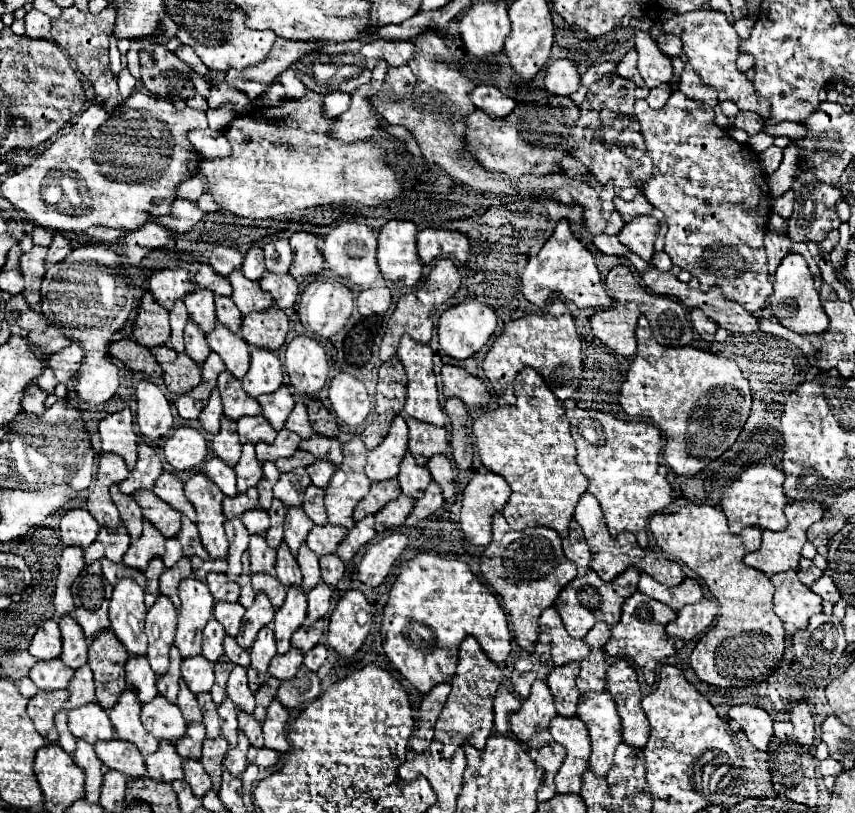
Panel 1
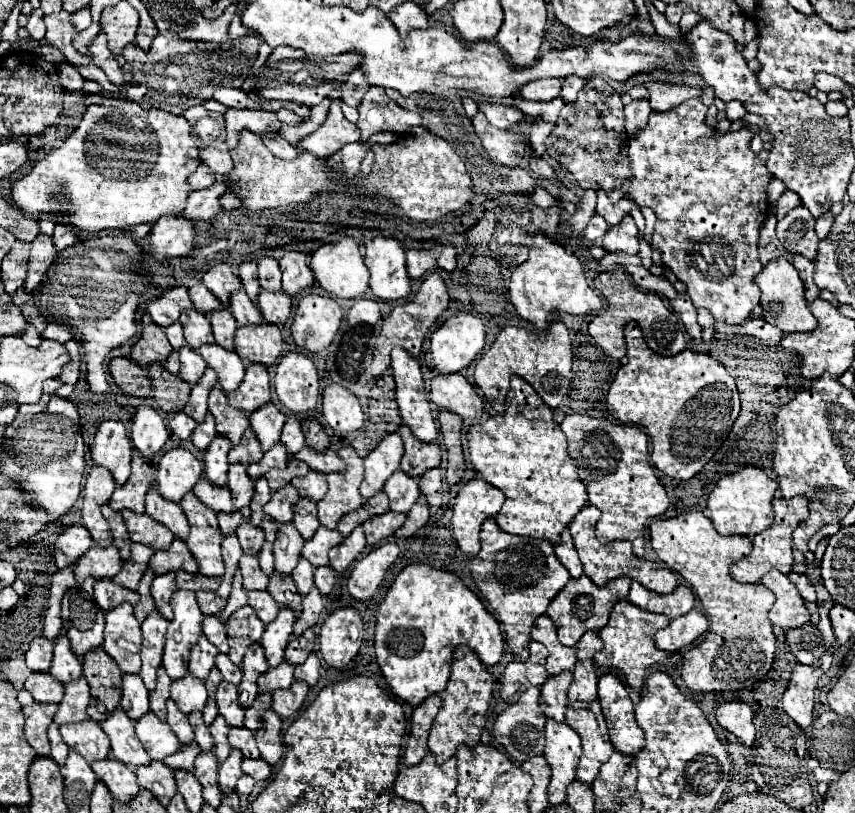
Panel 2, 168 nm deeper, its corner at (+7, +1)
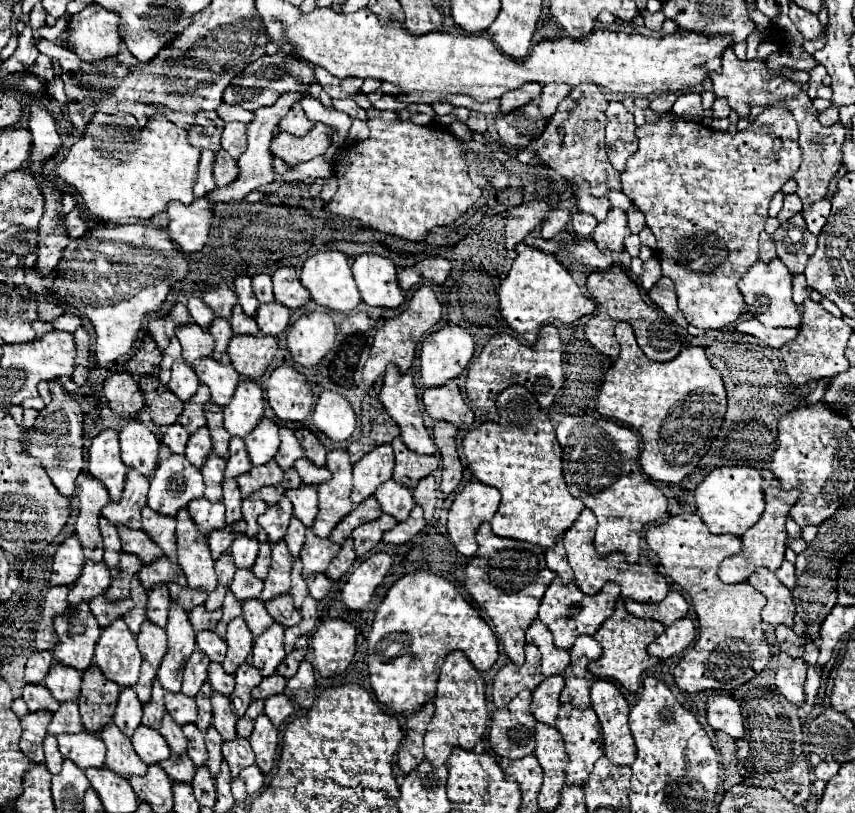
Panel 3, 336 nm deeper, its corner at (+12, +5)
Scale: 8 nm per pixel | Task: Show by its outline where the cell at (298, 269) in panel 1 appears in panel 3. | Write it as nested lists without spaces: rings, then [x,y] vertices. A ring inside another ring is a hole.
[[[281,266],[273,272],[275,300],[287,308],[301,308],[309,300],[309,290],[299,282],[293,266]]]

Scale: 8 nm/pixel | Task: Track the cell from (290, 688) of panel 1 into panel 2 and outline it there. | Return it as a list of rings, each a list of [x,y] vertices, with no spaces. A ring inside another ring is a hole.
[[[294,682],[288,690],[276,690],[272,694],[272,710],[280,718],[290,718],[302,708],[306,694],[308,694],[308,686],[304,682]]]

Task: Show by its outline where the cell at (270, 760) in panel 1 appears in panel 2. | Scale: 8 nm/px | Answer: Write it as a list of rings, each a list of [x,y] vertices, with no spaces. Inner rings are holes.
[[[258,758],[258,760],[244,760],[242,762],[242,772],[252,776],[258,782],[270,778],[270,766],[262,758]]]

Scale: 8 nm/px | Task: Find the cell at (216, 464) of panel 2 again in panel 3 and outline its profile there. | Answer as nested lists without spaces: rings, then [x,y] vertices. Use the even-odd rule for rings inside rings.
[[[211,452],[205,458],[205,464],[201,466],[203,478],[205,478],[205,498],[211,502],[221,500],[221,482],[223,482],[223,470],[225,470],[225,458]]]

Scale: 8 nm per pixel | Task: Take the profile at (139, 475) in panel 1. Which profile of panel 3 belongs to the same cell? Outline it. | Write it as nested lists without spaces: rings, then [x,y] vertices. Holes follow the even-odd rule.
[[[129,468],[123,498],[119,502],[109,502],[103,508],[103,516],[111,524],[125,524],[129,528],[141,528],[141,510],[147,504],[149,480],[135,468]]]

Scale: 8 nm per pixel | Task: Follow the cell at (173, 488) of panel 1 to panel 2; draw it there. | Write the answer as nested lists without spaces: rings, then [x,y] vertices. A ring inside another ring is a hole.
[[[154,488],[146,496],[146,514],[152,516],[158,524],[166,526],[176,538],[186,540],[190,528],[182,508],[170,500],[162,500],[162,496]]]

